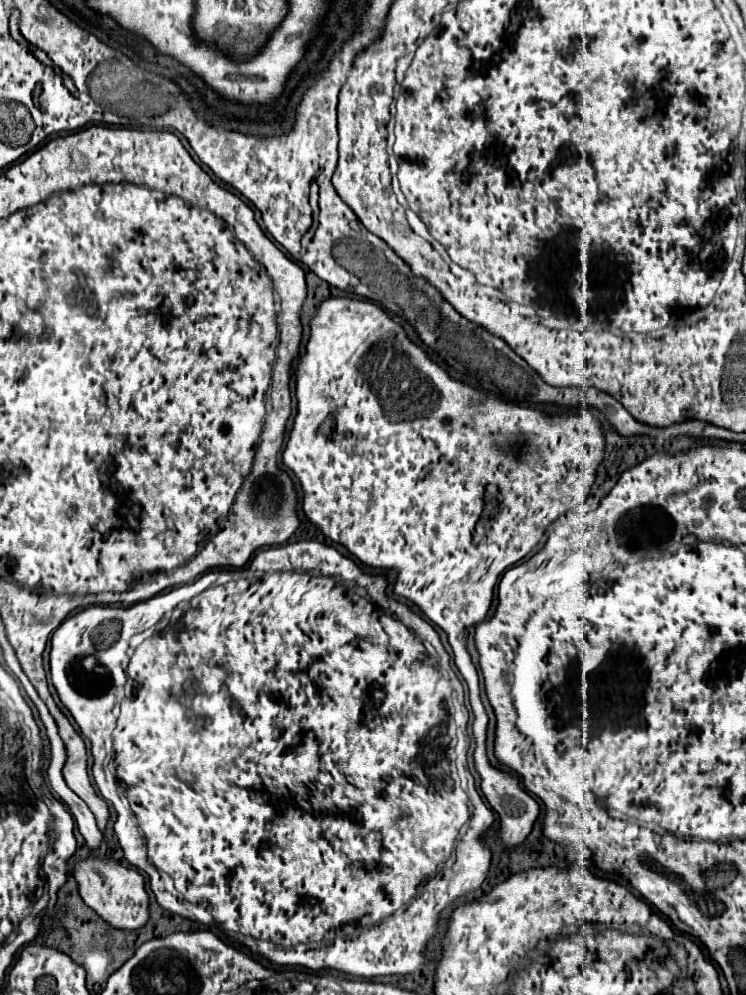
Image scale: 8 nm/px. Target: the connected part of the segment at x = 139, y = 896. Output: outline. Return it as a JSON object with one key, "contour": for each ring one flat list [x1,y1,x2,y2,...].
{"contour":[[90,854,74,866,74,878,78,882,78,892,82,900,96,910,110,926,136,930,148,920,148,894,144,888,144,878,138,870,122,866,114,858,100,858]]}

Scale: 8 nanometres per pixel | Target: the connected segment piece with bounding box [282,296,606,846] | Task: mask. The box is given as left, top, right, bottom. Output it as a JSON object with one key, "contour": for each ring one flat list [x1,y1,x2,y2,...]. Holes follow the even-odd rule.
{"contour":[[326,298,320,302,320,306,316,308,312,320,310,320,310,338,306,342,306,352,298,358,296,364,296,400,298,400,298,412,290,430,290,438,288,444,282,452,282,462,286,468,290,468,294,472,294,476,300,482,302,488,302,510,306,514,306,518,320,528,320,532,330,538,332,542,342,544,352,556,356,556,364,566,368,568,378,568,378,570,388,570,388,572,396,572,394,576,394,586,392,592,394,596,406,598,412,604,416,604,434,624,438,624,446,634,448,634,448,642,454,650,454,662,460,670,460,674,464,676,466,684,468,684,468,694,470,694,470,704,472,704,472,712,474,712,474,722,472,722,472,732,474,732,474,740,476,740,476,750,474,750,474,766,476,772,480,774,480,788,482,794,486,796,488,804,492,806,492,810,498,814,500,818,500,828,498,828,498,840,502,846,520,846,526,840,538,814,540,814,540,806,536,802,534,796,530,796,520,782,510,776,504,774,496,768,490,766,488,758,486,758,486,728,488,728,488,716,486,710,482,706,480,700,480,686,478,686,478,674,476,668,470,660,470,654,466,652,466,636,468,636,468,628,482,622,488,614,488,608,492,604,492,588,498,584,500,574,514,566,516,562,520,562,524,556,528,556,540,542,540,538,544,536,544,530,550,522,554,522,560,514,572,510,574,506,582,504,590,492,592,486,596,482,596,472,598,466,602,464,602,460,606,458,606,436,602,430,600,420,592,414,592,410,588,408,575,409,572,414,546,414,544,410,536,410,529,405,514,404,496,398,492,394,486,394,478,388,472,388,466,382,460,382,456,378,452,378,444,368,440,368,420,346,416,346,408,334,404,332,404,328,400,324,396,324,392,318,388,318,388,314,384,312,382,306,378,306,376,302,370,300,354,300,354,298],[490,508,496,508,486,538,480,542,474,542,474,524,478,528,482,516,490,516]]}

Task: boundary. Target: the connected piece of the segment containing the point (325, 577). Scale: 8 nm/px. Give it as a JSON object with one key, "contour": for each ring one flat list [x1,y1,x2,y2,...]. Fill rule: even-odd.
{"contour":[[302,540,302,542,294,542,294,544,286,544,286,546,280,546,280,547,279,547,279,546,273,546,273,547,269,547,269,548,265,548,265,549,261,549,261,550,259,550,259,551,258,551,258,552,257,552,257,553,256,553,256,556,254,556,254,560,252,560,252,564,250,564,250,566,247,566,247,568,244,568,244,569,239,569,239,570,231,570,231,569,223,569,223,570,220,570,220,571,217,571,217,572,214,572,214,574,210,574,210,572,207,572,207,574,206,574,206,576,205,576,205,575,204,575,204,578,200,578,200,580,198,580,198,582,194,582,194,584,186,584,186,586,176,586,176,588,172,588,172,590,166,590,166,592,160,592,160,594,158,594,158,595,156,595,156,596,154,596,154,597,152,597,152,598,150,598,150,600,146,600,146,601,143,601,143,602,138,602,138,604,132,604,132,606,130,606,130,608,116,608,116,606,90,606,90,608,84,608,84,610,80,610,80,612,78,612,78,614,74,614,74,616,70,616,70,618,66,618,66,620,64,620,64,622,62,622,62,624,60,624,60,626,58,626,58,630,56,630,56,632,54,632,54,636,52,636,52,652,50,652,50,678,52,678,52,684,54,684,54,688,56,688,56,692,58,692,58,696,60,696,60,700,62,700,62,704,64,704,64,706,66,706,66,708,68,708,68,710,70,710,70,714,72,714,72,716,74,716,74,720,76,720,76,724,78,724,78,726,80,726,80,732,82,732,82,736,84,736,84,738,88,738,88,740,90,740,90,744,92,744,92,748,90,748,90,750,92,750,92,756,94,756,94,766,92,766,92,774,94,774,94,782,96,782,96,788,98,788,98,794,100,794,100,796,102,796,102,798,104,798,104,800,106,800,106,802,108,802,108,804,110,804,110,806,112,806,112,808,114,808,114,810,116,810,116,822,114,822,114,832,116,832,116,836,118,836,118,842,120,842,120,846,122,846,122,850,124,850,124,856,126,856,126,860,130,860,130,864,134,864,134,866,136,866,136,868,138,868,138,866,140,866,140,868,142,868,142,870,144,870,144,872,146,872,146,874,148,874,148,878,150,878,150,888,152,888,152,892,154,892,154,896,156,896,156,902,158,902,158,904,160,904,160,906,162,906,162,908,164,908,164,910,168,910,168,912,172,912,172,914,178,914,178,916,184,916,184,918,190,918,190,920,194,920,194,922,202,922,202,924,204,924,204,925,211,925,211,924,218,924,218,926,222,926,222,928,226,928,226,930,230,930,230,932,240,932,240,934,248,934,248,936,252,936,252,938,256,938,256,940,266,940,266,942,270,942,270,944,246,944,246,946,250,946,250,950,252,950,252,952,258,952,258,954,262,954,262,956,266,956,266,958,268,958,268,960,270,960,270,962,274,962,274,964,280,964,280,966,304,966,304,968,312,968,312,970,324,970,324,968,330,968,330,970,338,970,338,972,344,972,344,974,349,974,349,975,350,975,350,976,352,976,352,977,353,977,353,978,362,978,362,979,363,979,363,978,364,978,364,979,371,979,371,978,375,978,375,977,381,977,381,976,390,976,390,975,396,975,396,974,398,974,398,975,406,975,406,974,412,974,412,972,416,972,416,970,422,970,422,968,424,968,424,966,426,966,426,948,428,948,428,944,430,944,430,940,434,940,434,938,436,938,436,932,438,932,438,920,440,920,440,914,442,914,442,912,444,912,444,910,448,910,448,908,452,908,452,906,454,906,454,904,456,904,456,902,458,902,458,900,460,900,460,898,464,898,464,896,468,896,468,894,470,894,470,892,476,892,476,890,478,890,478,888,480,888,480,886,482,886,482,882,484,882,484,880,486,880,486,874,488,874,488,868,490,868,490,856,492,856,492,854,490,854,490,850,488,850,488,848,486,848,486,846,484,846,484,844,482,844,482,840,480,840,480,836,482,836,482,832,484,832,484,830,486,830,486,828,488,828,488,826,490,826,490,824,492,824,492,822,494,822,494,814,492,814,492,810,490,810,490,808,488,808,488,806,486,806,486,804,484,804,484,800,482,800,482,798,480,798,480,794,478,794,478,792,476,792,476,788,474,788,474,782,472,782,472,780,470,780,470,782,468,782,468,790,466,790,466,792,468,792,468,798,466,798,466,792,464,792,464,790,462,790,462,788,460,788,460,780,458,780,458,774,456,774,456,776,454,776,454,774,452,774,452,772,454,772,454,744,466,744,466,720,458,720,458,719,461,719,461,718,462,718,462,719,466,719,466,706,465,706,465,699,464,699,464,688,463,688,463,685,462,685,462,683,461,683,461,681,460,681,460,680,458,680,458,678,457,678,457,675,456,675,456,674,455,674,455,672,454,672,454,671,453,671,453,670,450,670,450,674,449,674,449,675,450,675,450,678,451,678,451,679,450,679,450,683,451,683,451,684,450,684,450,685,449,685,449,687,448,687,448,690,449,690,449,691,450,691,450,692,449,692,449,694,450,694,450,695,447,695,447,692,445,692,445,698,444,698,444,694,442,694,442,692,440,692,440,686,438,686,438,684,440,684,440,678,442,678,442,676,440,676,440,670,438,670,438,662,436,662,436,658,434,658,434,656,432,656,432,662,430,662,430,656,428,656,428,652,426,652,426,648,424,648,424,646,422,646,422,640,427,640,427,641,428,641,428,642,430,642,430,643,431,643,431,644,432,644,432,646,433,646,433,647,434,647,434,646,436,646,436,650,438,650,438,656,446,656,446,654,448,654,448,653,447,653,447,652,446,652,446,650,444,650,444,648,442,648,442,642,441,642,441,640,440,640,440,637,439,637,439,635,438,635,438,633,437,633,437,632,436,632,436,631,435,631,435,629,434,629,434,628,433,628,433,626,432,626,432,625,430,625,430,623,429,623,429,622,424,622,424,624,426,624,426,626,424,626,424,630,422,630,422,628,420,628,420,626,416,626,416,630,412,630,412,628,406,628,406,626,404,626,404,624,402,624,402,622,400,622,400,620,396,620,396,618,394,618,394,616,388,616,388,614,386,614,386,612,384,612,384,610,382,610,382,608,378,608,378,606,376,606,376,604,374,604,374,602,372,602,372,600,370,600,370,596,360,596,360,594,358,594,358,588,360,588,360,586,362,586,362,588,366,588,366,590,368,590,368,594,370,594,370,596,374,596,374,592,376,592,376,594,378,594,378,590,380,590,380,594,384,594,384,586,386,586,386,578,384,578,384,576,370,576,370,574,364,574,364,572,362,572,362,570,360,570,360,568,358,568,358,566,356,566,356,562,354,562,354,560,350,560,350,558,346,558,346,556,342,556,342,554,340,554,340,552,338,552,338,550,336,550,336,548,332,548,332,546,326,546,326,544,322,544,322,542,316,542,316,540],[113,758,116,758,116,764,118,764,118,768,116,768,116,776,118,776,118,779,117,779,117,778,116,778,116,776,114,776,114,774,113,774,113,773,112,773,112,771,111,771,111,770,108,770,108,769,109,769,109,768,108,768,108,766,109,766,109,764,110,764,110,762,112,762,112,759,113,759],[206,782,214,782,214,790,192,790,192,788,198,788,198,786,206,786],[468,816,470,816,470,824,468,824,468,830,466,830,466,834,464,834,464,836,462,836,462,838,460,838,460,842,458,842,458,846,456,846,456,836,458,836,458,832,460,832,460,828,462,828,462,826,464,826,464,824,466,824,466,822,468,822]]}

